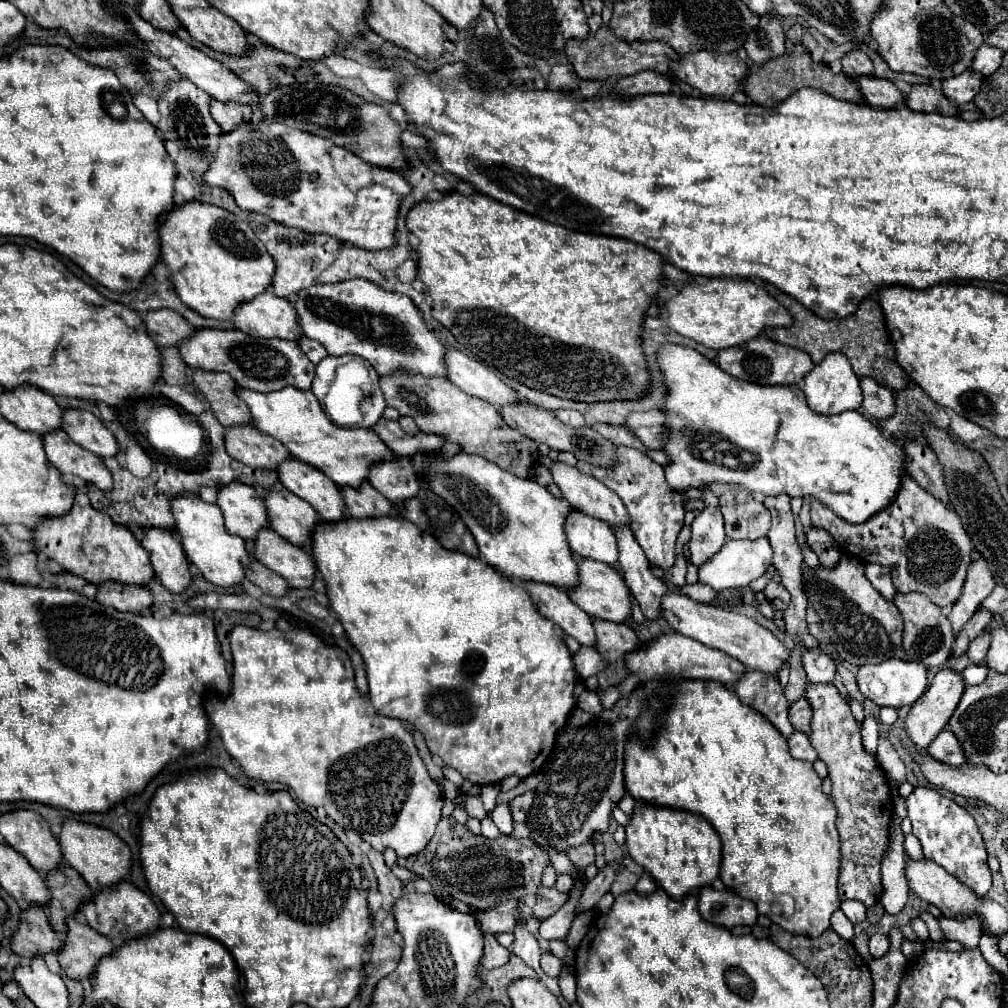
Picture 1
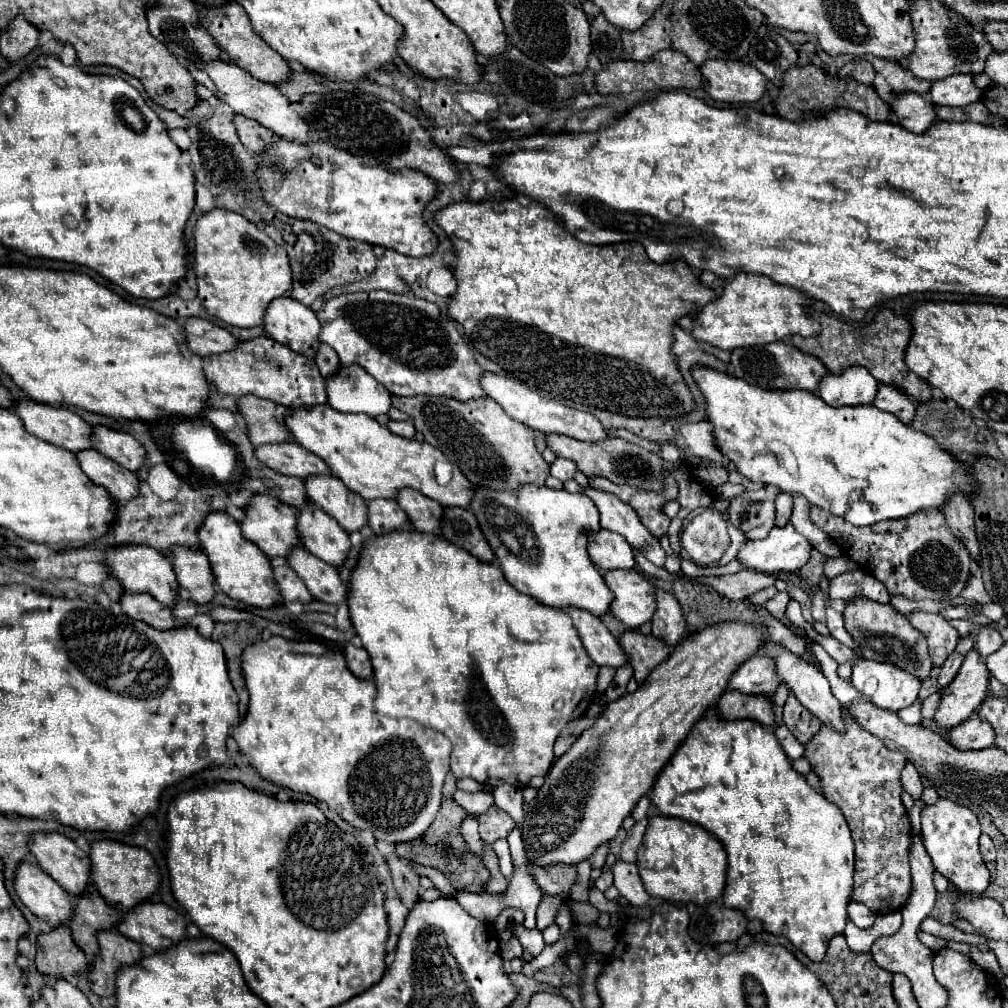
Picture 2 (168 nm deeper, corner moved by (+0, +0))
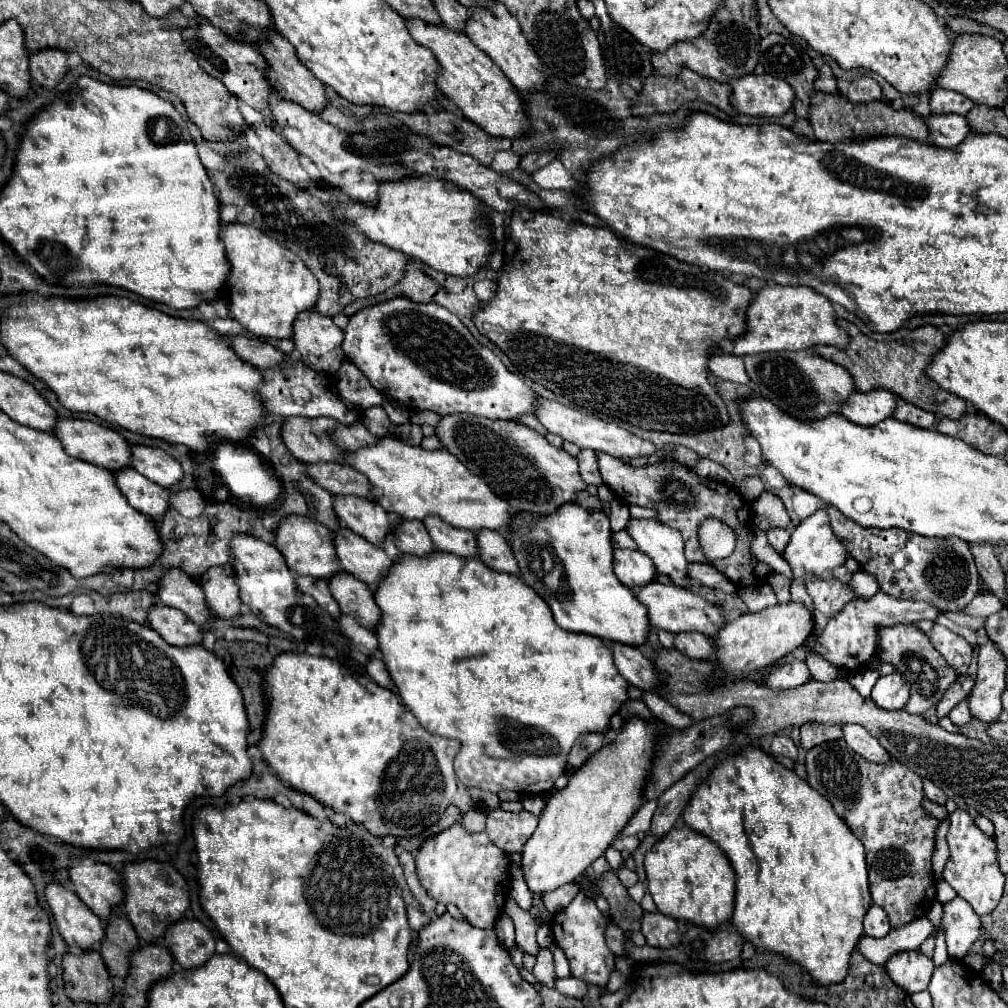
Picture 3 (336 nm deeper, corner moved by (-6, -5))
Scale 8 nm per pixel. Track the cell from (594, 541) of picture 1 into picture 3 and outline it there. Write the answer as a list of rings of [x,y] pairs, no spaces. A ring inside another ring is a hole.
[[[614,550],[614,574],[628,588],[642,588],[656,578],[656,566],[640,550]]]

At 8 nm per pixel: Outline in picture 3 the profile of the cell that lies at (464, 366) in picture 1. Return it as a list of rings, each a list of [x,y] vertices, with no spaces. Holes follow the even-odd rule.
[[[540,400],[534,414],[538,416],[538,420],[544,424],[544,428],[548,432],[558,434],[564,440],[568,440],[568,442],[572,442],[572,444],[576,444],[580,448],[592,448],[596,452],[604,452],[604,454],[610,454],[610,456],[620,458],[620,460],[624,460],[624,458],[626,460],[628,458],[630,460],[632,458],[648,458],[648,456],[652,456],[656,452],[652,442],[630,434],[628,430],[620,428],[618,424],[604,422],[604,420],[594,418],[594,416],[586,416],[586,414],[582,414],[582,412],[578,412],[574,408],[568,408],[568,406],[560,404],[560,402],[554,402],[554,400]]]

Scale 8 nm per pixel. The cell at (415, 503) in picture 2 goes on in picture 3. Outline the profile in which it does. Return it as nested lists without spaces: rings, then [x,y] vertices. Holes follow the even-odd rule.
[[[438,516],[426,518],[424,524],[426,524],[426,528],[432,536],[432,542],[436,544],[438,550],[450,552],[450,554],[456,554],[462,558],[476,558],[478,556],[478,544],[476,544],[474,532],[454,528]]]

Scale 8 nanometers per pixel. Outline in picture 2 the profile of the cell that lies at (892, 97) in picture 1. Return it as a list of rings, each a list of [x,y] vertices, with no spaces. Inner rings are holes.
[[[914,91],[896,93],[894,99],[890,101],[890,115],[892,115],[892,121],[900,123],[902,127],[914,133],[924,133],[928,125],[936,121],[932,103],[924,101],[924,97]]]

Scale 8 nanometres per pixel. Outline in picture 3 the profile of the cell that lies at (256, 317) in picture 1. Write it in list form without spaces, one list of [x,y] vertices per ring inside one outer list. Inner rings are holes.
[[[316,310],[298,316],[292,340],[302,362],[320,374],[336,374],[346,358],[342,350],[344,332],[332,318],[326,318]]]

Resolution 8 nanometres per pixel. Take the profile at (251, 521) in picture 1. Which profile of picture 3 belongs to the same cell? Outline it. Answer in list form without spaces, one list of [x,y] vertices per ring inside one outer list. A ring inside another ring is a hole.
[[[306,516],[284,518],[280,528],[276,530],[276,546],[284,554],[286,564],[294,574],[330,580],[342,572],[340,562],[336,558],[336,550],[334,550],[334,534],[312,518],[306,518]]]

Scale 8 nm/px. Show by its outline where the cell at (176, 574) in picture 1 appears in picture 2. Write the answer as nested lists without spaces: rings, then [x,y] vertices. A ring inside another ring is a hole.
[[[172,547],[172,567],[176,581],[182,589],[190,593],[194,603],[208,603],[214,595],[214,575],[208,563],[208,557],[200,549],[190,547]]]

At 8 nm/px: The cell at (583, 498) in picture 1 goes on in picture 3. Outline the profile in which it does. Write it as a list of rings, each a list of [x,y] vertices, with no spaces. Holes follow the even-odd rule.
[[[630,520],[626,532],[634,538],[638,550],[654,560],[658,574],[670,576],[674,586],[690,586],[684,540],[678,530],[658,520]]]

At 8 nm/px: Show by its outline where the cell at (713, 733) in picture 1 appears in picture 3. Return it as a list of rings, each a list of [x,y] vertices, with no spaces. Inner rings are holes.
[[[744,748],[740,754],[724,758],[710,772],[708,780],[704,780],[698,786],[698,790],[694,792],[690,804],[682,812],[682,818],[692,830],[708,836],[712,842],[716,842],[726,852],[726,856],[728,856],[728,860],[730,860],[730,864],[736,872],[736,906],[734,906],[734,914],[732,914],[732,924],[748,942],[754,944],[756,952],[782,954],[786,960],[790,960],[790,962],[798,964],[802,970],[806,970],[816,986],[842,982],[848,974],[850,954],[854,952],[858,940],[864,936],[862,920],[864,920],[864,914],[868,912],[868,908],[872,906],[872,896],[870,896],[870,882],[868,882],[864,846],[862,846],[862,842],[856,840],[856,836],[850,832],[850,828],[846,828],[846,822],[838,818],[834,808],[830,808],[830,802],[820,792],[810,788],[806,784],[806,780],[800,780],[794,770],[788,770],[782,764],[774,762],[774,758],[770,754],[762,752],[760,748]]]

